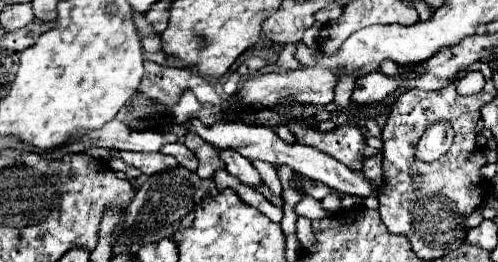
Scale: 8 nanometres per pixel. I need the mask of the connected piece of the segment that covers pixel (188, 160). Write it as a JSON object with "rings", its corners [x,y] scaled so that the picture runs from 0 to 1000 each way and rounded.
{"rings":[[[351,542],[351,550],[331,550],[327,565],[323,565],[323,580],[327,588],[339,588],[339,595],[347,595],[347,603],[355,603],[355,618],[363,626],[363,634],[371,634],[376,649],[384,649],[384,656],[392,656],[396,649],[396,603],[384,588],[384,573],[367,550],[367,542]]]}

